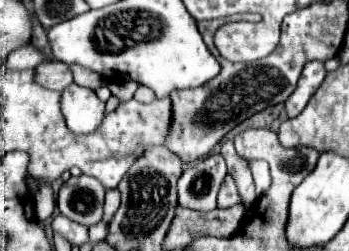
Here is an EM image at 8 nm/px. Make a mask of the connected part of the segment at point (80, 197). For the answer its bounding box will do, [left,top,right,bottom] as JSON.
[57,175,105,227]

